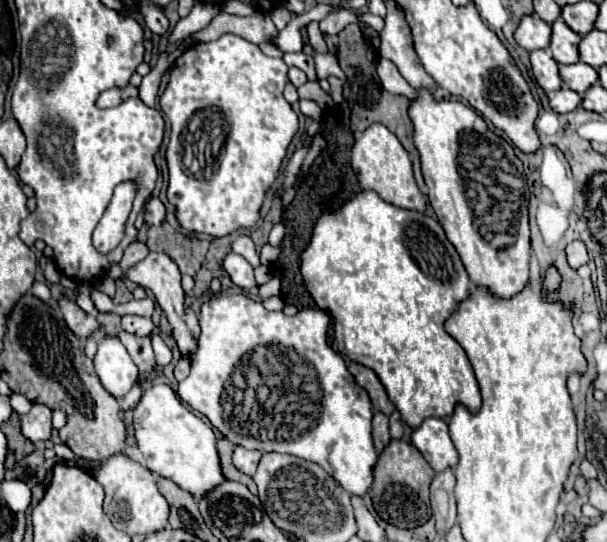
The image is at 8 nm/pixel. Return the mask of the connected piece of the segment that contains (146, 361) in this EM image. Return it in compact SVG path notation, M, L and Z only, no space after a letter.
M122 331L120 333L120 341L128 349L128 353L130 353L132 361L136 363L136 367L140 369L140 381L144 381L146 379L146 371L156 367L152 345L150 345L150 337L134 337L134 335Z

